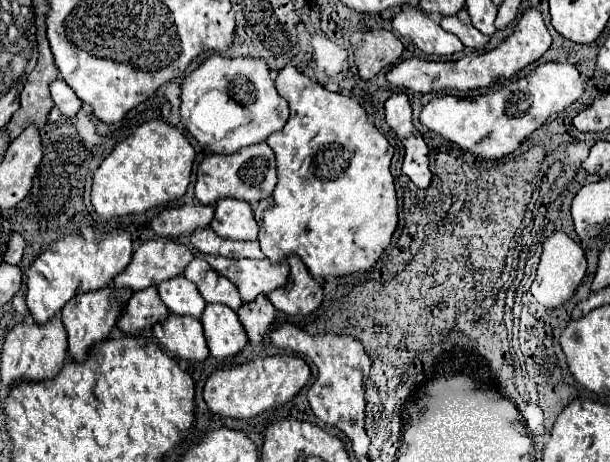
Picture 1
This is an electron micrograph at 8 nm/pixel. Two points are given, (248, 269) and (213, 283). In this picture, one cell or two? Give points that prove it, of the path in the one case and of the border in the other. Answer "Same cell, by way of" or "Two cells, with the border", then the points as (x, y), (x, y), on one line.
Two cells, with the border (204, 256), (211, 265), (211, 268), (214, 268), (225, 278), (228, 278), (237, 287), (241, 300), (244, 303)

